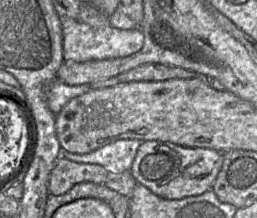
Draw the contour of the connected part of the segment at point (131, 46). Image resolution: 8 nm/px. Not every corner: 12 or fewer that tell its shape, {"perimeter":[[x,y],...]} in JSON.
{"perimeter":[[61,18],[64,61],[126,57],[144,44],[140,28],[99,28]]}

